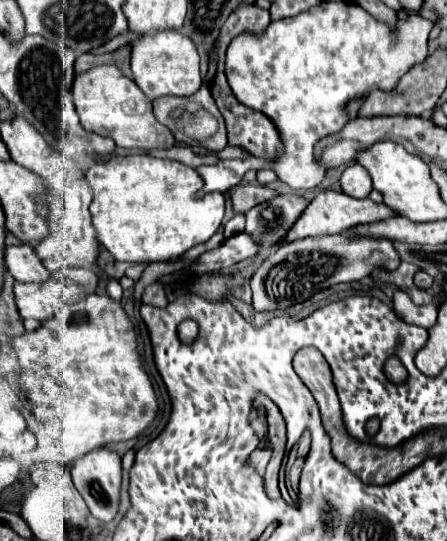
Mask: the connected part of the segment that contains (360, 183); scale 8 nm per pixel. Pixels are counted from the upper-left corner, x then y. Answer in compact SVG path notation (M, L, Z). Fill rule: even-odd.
M349 165L341 175L341 191L355 199L365 199L371 193L371 177L359 165Z

